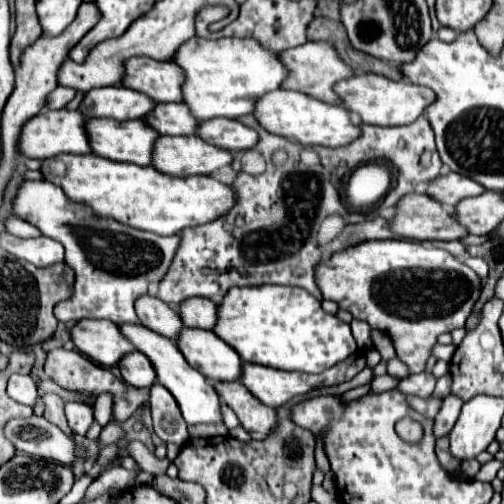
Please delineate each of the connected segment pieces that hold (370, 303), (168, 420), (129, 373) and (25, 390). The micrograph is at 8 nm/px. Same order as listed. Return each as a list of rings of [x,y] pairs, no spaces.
[[[406,239],[362,241],[354,247],[346,247],[334,253],[330,259],[320,261],[314,269],[314,277],[324,299],[338,303],[338,307],[350,311],[354,319],[366,321],[372,329],[378,329],[392,339],[396,355],[408,367],[410,375],[422,373],[426,369],[426,361],[440,333],[450,333],[458,327],[464,327],[474,303],[480,297],[480,279],[470,267],[444,249]]]
[[[154,383],[150,387],[150,407],[152,407],[154,433],[162,439],[162,443],[184,445],[188,441],[188,431],[180,407],[172,397],[172,393],[160,383]]]
[[[132,351],[118,363],[122,379],[132,387],[150,387],[156,381],[156,373],[152,371],[152,365],[140,351]]]
[[[12,373],[8,379],[8,395],[18,403],[32,405],[34,403],[34,387],[30,387],[30,385],[34,385],[30,375]]]

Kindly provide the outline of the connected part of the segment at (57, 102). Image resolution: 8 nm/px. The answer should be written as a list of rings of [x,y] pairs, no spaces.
[[[56,87],[56,91],[52,91],[52,95],[48,95],[48,109],[62,109],[66,107],[66,103],[70,103],[74,99],[76,91],[70,87]]]

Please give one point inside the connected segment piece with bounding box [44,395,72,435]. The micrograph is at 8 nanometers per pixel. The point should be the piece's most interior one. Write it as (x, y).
(53, 406)

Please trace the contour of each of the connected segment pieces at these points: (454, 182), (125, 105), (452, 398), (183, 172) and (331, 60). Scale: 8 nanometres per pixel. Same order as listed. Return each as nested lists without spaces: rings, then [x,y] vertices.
[[[450,171],[448,175],[440,175],[434,181],[430,181],[426,195],[432,195],[432,199],[436,199],[436,201],[444,203],[444,207],[452,209],[460,199],[480,195],[482,191],[484,191],[484,187],[480,187],[476,181]]]
[[[100,87],[88,91],[78,109],[84,111],[84,115],[88,115],[90,119],[106,117],[126,121],[140,119],[148,115],[154,107],[156,103],[138,91],[130,91],[124,87]]]
[[[448,395],[444,399],[444,405],[440,409],[440,413],[436,415],[434,419],[434,435],[436,437],[442,437],[442,435],[448,435],[450,429],[454,427],[458,415],[460,415],[460,407],[462,407],[462,399],[456,397],[456,395]]]
[[[160,135],[156,139],[156,147],[152,151],[152,167],[172,177],[188,177],[188,175],[210,175],[212,171],[230,165],[232,153],[226,149],[218,149],[200,137],[184,139]]]
[[[308,41],[304,45],[300,45],[300,47],[282,51],[278,55],[280,55],[280,63],[284,63],[284,67],[288,67],[288,79],[282,83],[284,89],[308,93],[310,97],[326,101],[326,103],[332,103],[332,105],[340,103],[336,93],[332,91],[334,83],[354,75],[354,71],[338,57],[336,49],[330,43],[324,43],[324,41]]]

